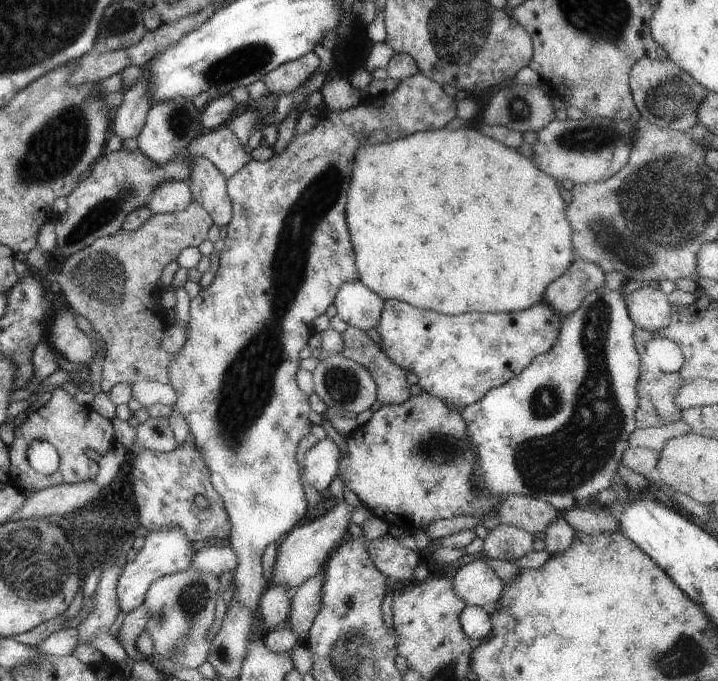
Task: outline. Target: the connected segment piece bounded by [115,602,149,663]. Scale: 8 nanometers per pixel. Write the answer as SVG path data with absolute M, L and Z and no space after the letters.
M142 602L135 610L131 610L129 614L125 615L118 632L115 632L117 644L127 653L130 662L148 660L135 652L134 645L140 631L143 631L143 628L145 628L147 618L149 618L149 614L147 614L147 610L145 610Z

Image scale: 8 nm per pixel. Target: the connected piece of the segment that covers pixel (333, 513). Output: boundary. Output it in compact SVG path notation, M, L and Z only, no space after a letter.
M345 500L336 501L336 505L329 508L315 520L299 522L295 525L276 546L275 561L273 564L272 579L268 583L280 583L289 588L295 588L303 580L315 575L324 567L329 554L342 542L341 538L349 526L349 514L352 508L345 504Z

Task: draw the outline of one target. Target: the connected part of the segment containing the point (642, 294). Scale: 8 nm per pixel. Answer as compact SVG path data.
M641 286L623 300L634 326L646 332L658 332L670 322L670 304L659 288Z

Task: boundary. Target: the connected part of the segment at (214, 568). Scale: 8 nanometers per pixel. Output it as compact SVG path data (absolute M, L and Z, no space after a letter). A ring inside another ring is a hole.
M210 545L197 550L191 556L189 567L219 576L225 571L233 572L237 564L237 556L231 550L231 545L225 547Z

